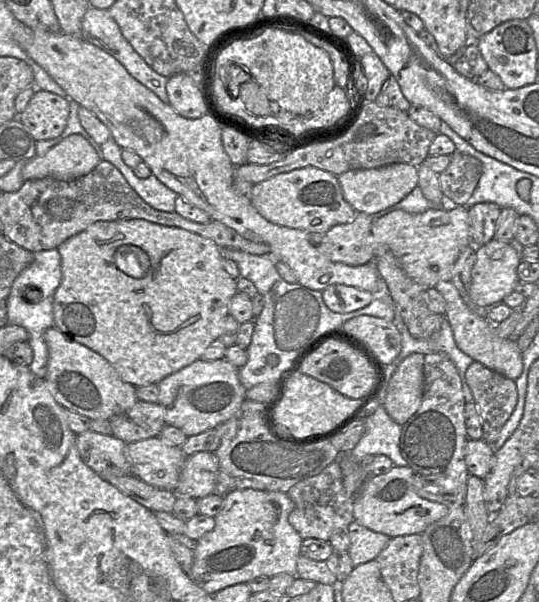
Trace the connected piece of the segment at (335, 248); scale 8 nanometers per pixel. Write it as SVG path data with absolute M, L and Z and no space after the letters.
M358 213L351 223L335 225L321 236L318 249L334 262L340 262L351 266L359 266L372 263L375 259L375 247L371 242L371 226L373 216L366 213Z

